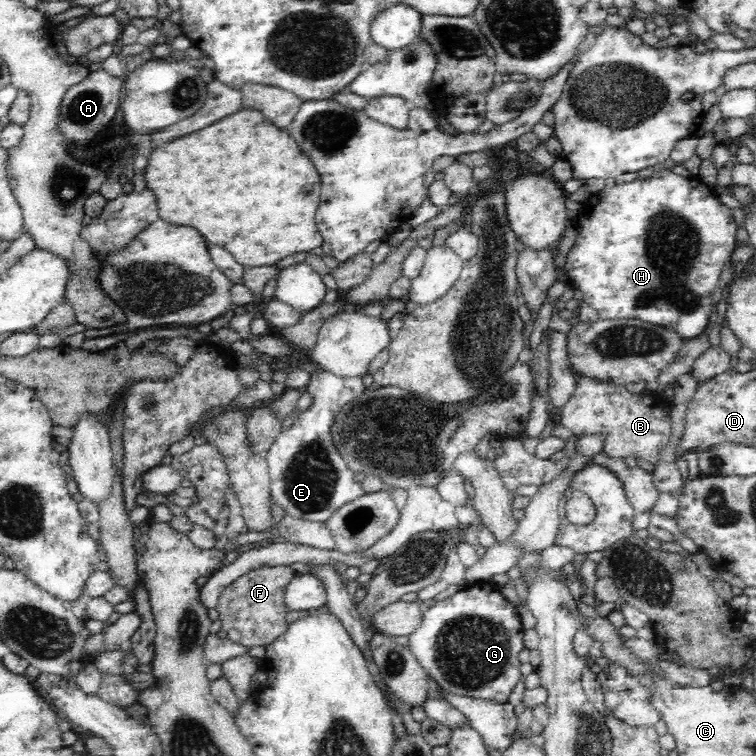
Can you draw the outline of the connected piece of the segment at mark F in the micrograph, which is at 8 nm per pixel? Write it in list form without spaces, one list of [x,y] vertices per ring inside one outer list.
[[[262,566],[256,570],[244,573],[227,586],[219,596],[216,610],[219,612],[221,628],[226,630],[227,638],[251,648],[252,646],[266,646],[275,642],[288,628],[285,616],[288,611],[284,604],[285,586],[288,586],[293,575],[298,574],[290,566]]]

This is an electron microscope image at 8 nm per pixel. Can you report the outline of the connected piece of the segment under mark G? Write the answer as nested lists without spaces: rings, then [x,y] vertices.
[[[491,580],[469,584],[454,595],[438,601],[423,612],[421,625],[409,634],[408,648],[424,672],[436,680],[442,694],[446,696],[469,697],[508,703],[514,686],[518,684],[522,672],[518,654],[524,650],[524,626],[520,613],[508,599],[502,595],[500,588]]]

